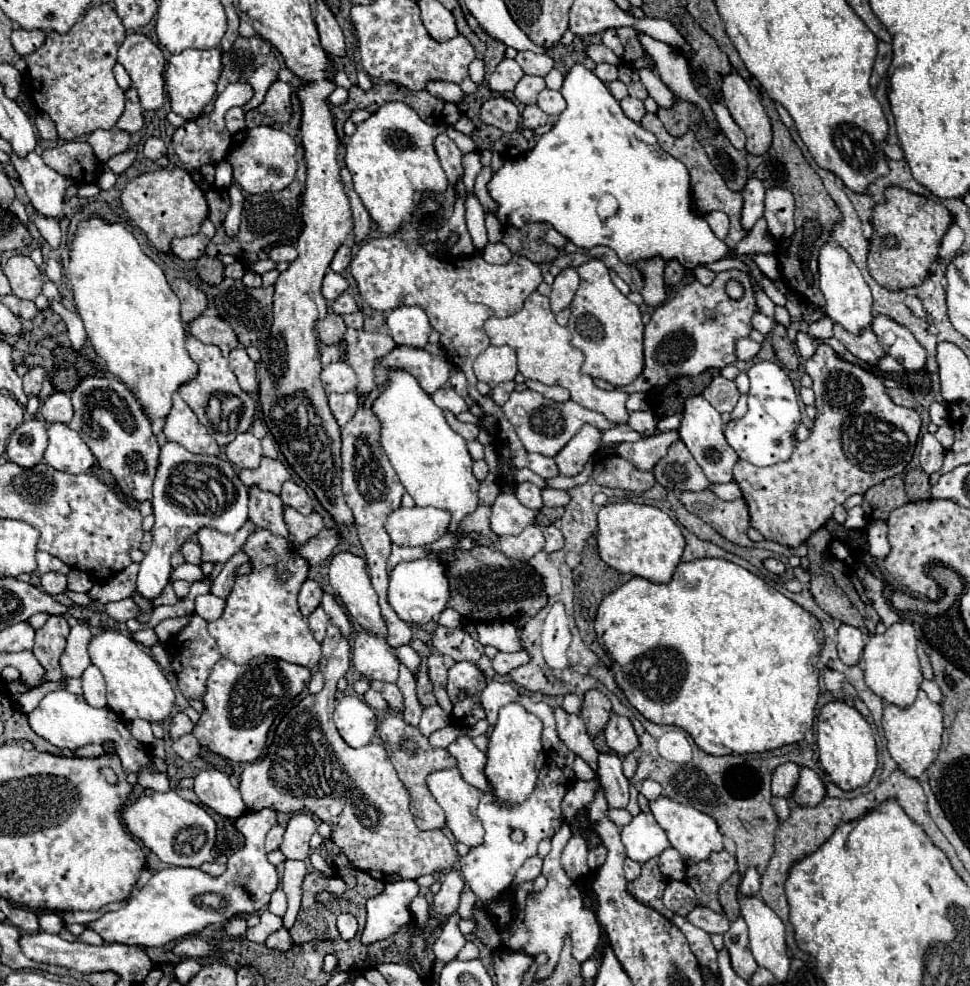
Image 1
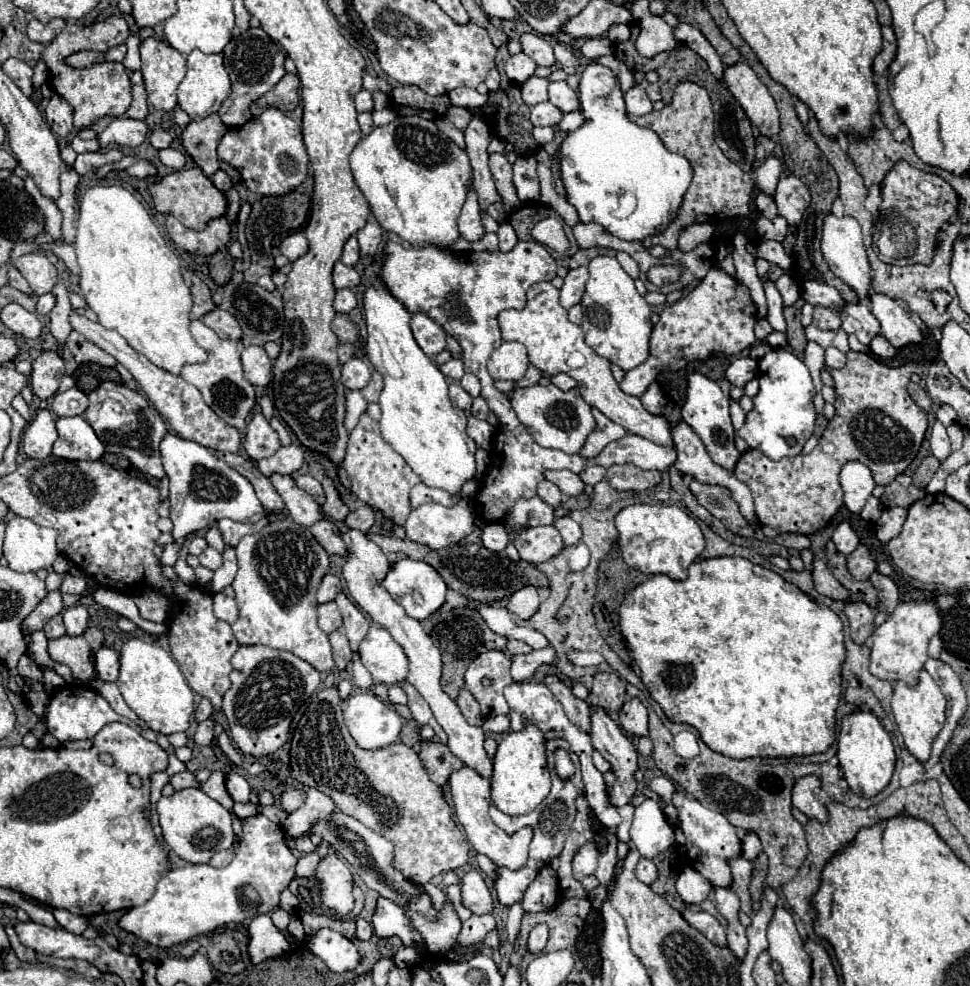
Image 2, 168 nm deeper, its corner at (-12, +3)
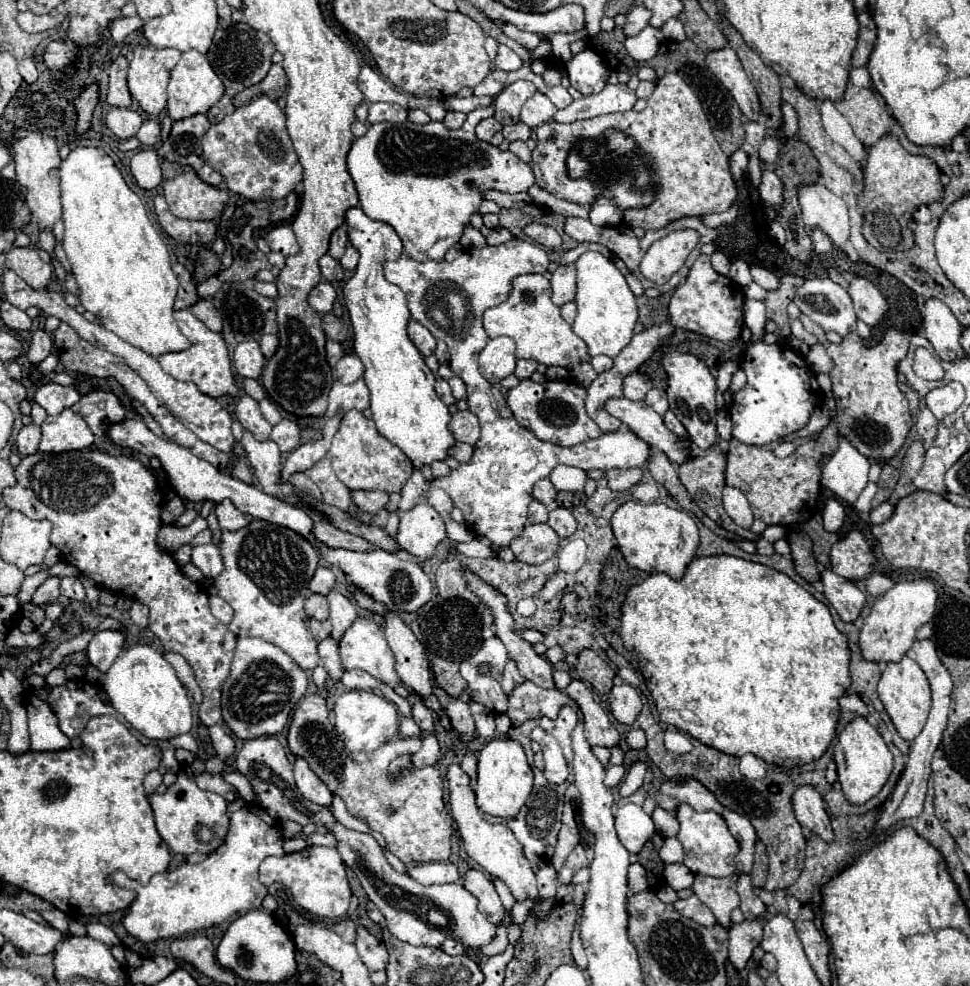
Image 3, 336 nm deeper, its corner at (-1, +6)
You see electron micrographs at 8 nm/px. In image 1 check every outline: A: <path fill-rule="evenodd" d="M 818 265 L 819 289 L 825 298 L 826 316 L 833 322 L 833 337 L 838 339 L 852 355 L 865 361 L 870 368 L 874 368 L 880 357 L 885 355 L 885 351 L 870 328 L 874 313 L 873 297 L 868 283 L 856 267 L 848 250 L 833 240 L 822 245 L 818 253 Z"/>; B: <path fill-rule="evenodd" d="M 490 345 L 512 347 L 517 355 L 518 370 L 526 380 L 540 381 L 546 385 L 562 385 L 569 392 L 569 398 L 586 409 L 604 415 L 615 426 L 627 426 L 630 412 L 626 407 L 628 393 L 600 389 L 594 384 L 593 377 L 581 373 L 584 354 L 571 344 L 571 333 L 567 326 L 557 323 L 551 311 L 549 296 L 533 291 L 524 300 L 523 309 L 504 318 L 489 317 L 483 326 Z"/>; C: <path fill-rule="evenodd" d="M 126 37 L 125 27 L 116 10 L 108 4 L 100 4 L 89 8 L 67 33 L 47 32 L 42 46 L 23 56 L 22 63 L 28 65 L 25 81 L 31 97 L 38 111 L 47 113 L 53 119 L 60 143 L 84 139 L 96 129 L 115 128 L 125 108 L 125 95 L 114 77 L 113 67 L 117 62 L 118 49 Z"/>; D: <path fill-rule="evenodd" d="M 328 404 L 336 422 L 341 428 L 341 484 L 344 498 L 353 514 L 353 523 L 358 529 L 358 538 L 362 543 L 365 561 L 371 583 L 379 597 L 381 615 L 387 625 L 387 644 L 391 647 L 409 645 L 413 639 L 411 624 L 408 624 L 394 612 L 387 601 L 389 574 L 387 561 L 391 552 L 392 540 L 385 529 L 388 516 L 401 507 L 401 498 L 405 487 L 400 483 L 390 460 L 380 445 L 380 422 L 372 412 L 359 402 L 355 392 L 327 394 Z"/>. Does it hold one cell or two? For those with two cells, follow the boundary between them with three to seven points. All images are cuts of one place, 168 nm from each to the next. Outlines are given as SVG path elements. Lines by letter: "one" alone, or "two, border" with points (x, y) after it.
A: two, border (833, 323), (837, 322), (855, 333), (866, 326), (869, 327)
B: one
C: one
D: two, border (362, 405), (351, 417), (341, 428)

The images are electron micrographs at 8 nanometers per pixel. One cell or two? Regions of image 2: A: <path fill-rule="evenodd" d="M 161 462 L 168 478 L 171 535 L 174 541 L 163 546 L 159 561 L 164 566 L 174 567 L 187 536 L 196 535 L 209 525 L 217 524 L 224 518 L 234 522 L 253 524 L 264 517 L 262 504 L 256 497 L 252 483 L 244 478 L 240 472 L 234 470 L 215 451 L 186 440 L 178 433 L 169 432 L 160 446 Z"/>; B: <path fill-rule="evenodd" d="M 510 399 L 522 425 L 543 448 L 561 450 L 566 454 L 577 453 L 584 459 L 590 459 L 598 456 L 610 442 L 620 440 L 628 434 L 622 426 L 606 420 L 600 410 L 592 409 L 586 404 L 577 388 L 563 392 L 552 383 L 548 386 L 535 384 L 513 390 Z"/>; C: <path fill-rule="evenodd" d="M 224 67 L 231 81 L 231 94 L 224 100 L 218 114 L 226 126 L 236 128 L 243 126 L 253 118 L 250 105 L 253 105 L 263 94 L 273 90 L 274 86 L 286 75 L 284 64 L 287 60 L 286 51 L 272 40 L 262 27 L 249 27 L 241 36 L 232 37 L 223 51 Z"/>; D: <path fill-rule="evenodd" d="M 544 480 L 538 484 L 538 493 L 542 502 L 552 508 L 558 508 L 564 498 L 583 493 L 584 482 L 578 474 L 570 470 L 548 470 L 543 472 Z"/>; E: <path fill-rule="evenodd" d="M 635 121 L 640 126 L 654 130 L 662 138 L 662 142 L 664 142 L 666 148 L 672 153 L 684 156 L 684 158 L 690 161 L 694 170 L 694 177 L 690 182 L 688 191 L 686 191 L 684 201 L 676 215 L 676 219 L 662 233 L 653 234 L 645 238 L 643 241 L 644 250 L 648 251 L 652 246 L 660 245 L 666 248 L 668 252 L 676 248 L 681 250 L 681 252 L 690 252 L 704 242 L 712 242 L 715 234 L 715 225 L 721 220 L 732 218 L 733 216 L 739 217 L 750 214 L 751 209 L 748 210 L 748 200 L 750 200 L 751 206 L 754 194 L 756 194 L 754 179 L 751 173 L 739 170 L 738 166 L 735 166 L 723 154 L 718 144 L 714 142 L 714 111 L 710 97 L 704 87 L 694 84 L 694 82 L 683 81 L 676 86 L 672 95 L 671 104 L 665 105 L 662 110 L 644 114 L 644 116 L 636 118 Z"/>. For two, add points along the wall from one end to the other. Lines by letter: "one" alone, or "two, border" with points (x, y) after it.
A: one
B: two, border (593, 409), (591, 414), (595, 425), (586, 436), (585, 442), (577, 453)
C: one
D: two, border (544, 479), (549, 479), (561, 491), (564, 497)
E: two, border (714, 225), (708, 222), (695, 222), (686, 225), (677, 236), (676, 247)

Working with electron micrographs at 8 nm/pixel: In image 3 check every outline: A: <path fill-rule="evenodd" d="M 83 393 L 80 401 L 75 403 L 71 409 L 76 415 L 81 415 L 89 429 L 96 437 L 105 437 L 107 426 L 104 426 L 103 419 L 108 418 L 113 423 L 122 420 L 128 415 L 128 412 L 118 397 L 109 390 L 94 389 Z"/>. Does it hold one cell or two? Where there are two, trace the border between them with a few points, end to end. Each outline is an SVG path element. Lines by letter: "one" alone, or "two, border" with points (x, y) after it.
A: one

